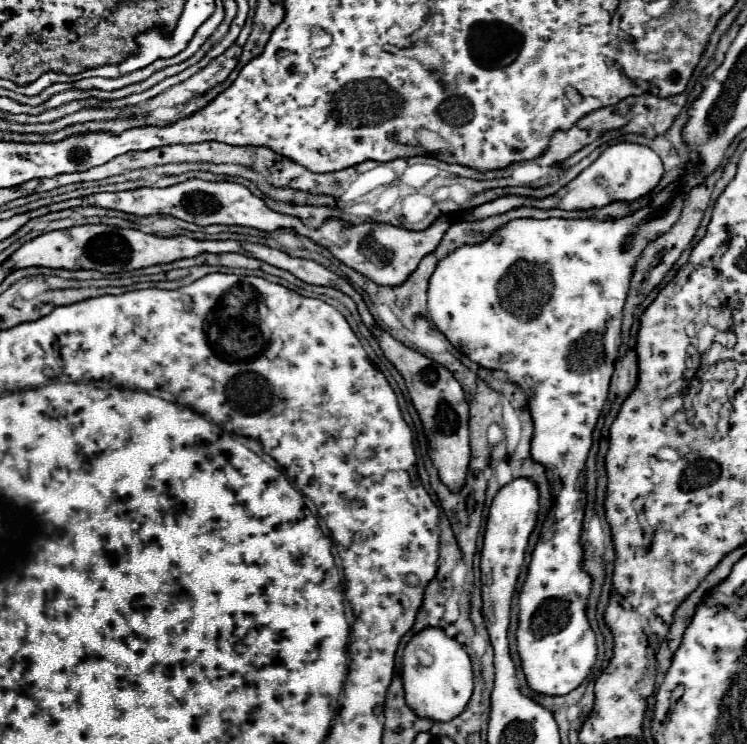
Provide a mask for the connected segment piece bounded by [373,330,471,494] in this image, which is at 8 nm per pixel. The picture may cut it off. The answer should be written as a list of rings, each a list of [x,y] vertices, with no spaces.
[[[377,330],[373,332],[377,336],[377,342],[385,354],[385,358],[399,370],[399,374],[403,376],[411,402],[419,414],[419,418],[423,420],[423,428],[427,434],[427,442],[429,442],[429,458],[433,462],[433,466],[439,472],[441,482],[453,492],[461,492],[461,488],[465,486],[465,476],[467,476],[467,468],[469,468],[469,460],[471,460],[471,450],[469,450],[469,404],[465,402],[463,396],[463,388],[459,386],[459,382],[453,378],[453,374],[443,368],[441,364],[429,360],[427,356],[407,348],[405,344],[401,344],[399,340],[395,340],[391,334]]]

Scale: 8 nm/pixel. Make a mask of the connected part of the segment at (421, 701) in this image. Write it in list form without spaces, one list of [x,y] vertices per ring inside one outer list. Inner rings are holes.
[[[427,628],[415,634],[403,654],[403,688],[405,702],[417,716],[437,722],[449,722],[457,718],[465,710],[473,692],[473,670],[469,654],[461,644],[457,644],[455,638],[445,636],[441,628]],[[417,648],[423,648],[433,656],[431,666],[423,666],[417,660]]]

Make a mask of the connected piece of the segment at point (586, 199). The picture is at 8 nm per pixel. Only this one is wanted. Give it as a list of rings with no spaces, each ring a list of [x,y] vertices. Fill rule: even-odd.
[[[621,142],[621,144],[609,146],[587,170],[583,170],[575,180],[571,180],[567,186],[563,186],[555,196],[549,196],[545,200],[505,196],[505,198],[499,198],[495,202],[489,202],[489,204],[483,204],[479,208],[469,210],[467,212],[467,222],[479,222],[479,220],[485,220],[489,216],[505,214],[505,212],[509,212],[513,208],[521,208],[521,206],[539,208],[539,210],[561,208],[561,210],[573,212],[573,210],[591,210],[591,208],[609,206],[611,202],[639,200],[639,198],[647,196],[659,184],[661,176],[663,176],[663,164],[661,164],[659,156],[651,148],[639,146],[639,144]]]

